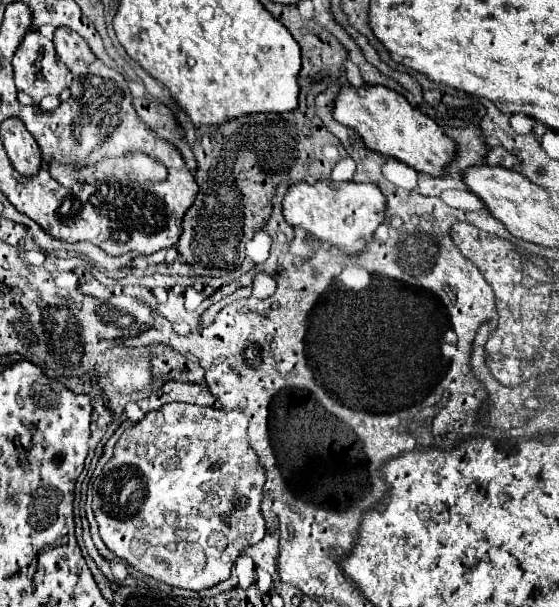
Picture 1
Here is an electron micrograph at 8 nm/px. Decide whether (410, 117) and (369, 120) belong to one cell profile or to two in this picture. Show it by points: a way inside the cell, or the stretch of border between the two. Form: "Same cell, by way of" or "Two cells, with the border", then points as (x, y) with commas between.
Same cell, by way of (375, 125)

